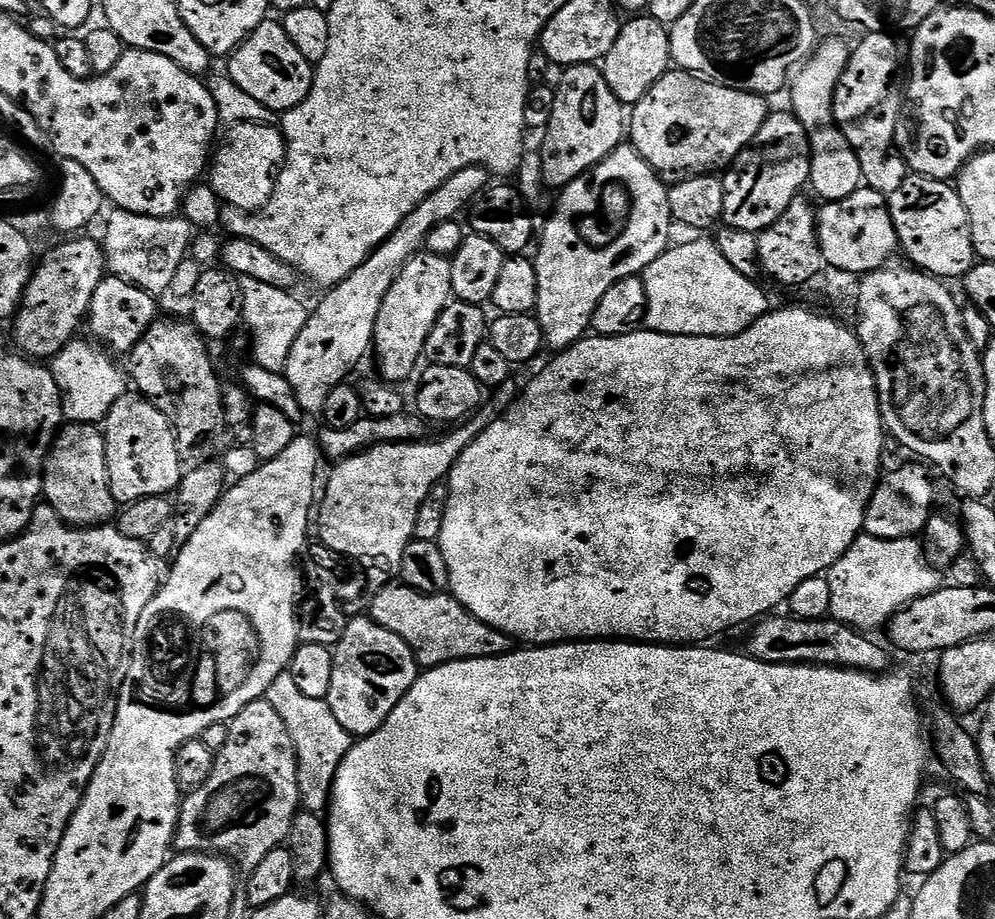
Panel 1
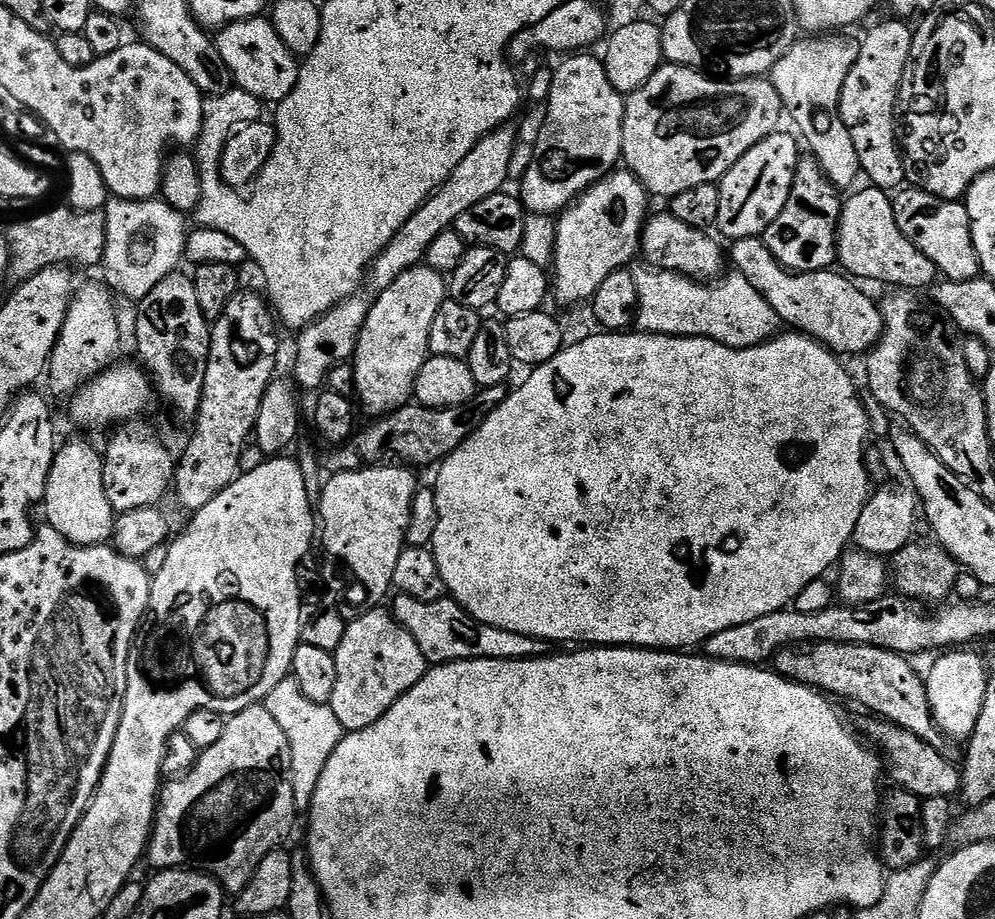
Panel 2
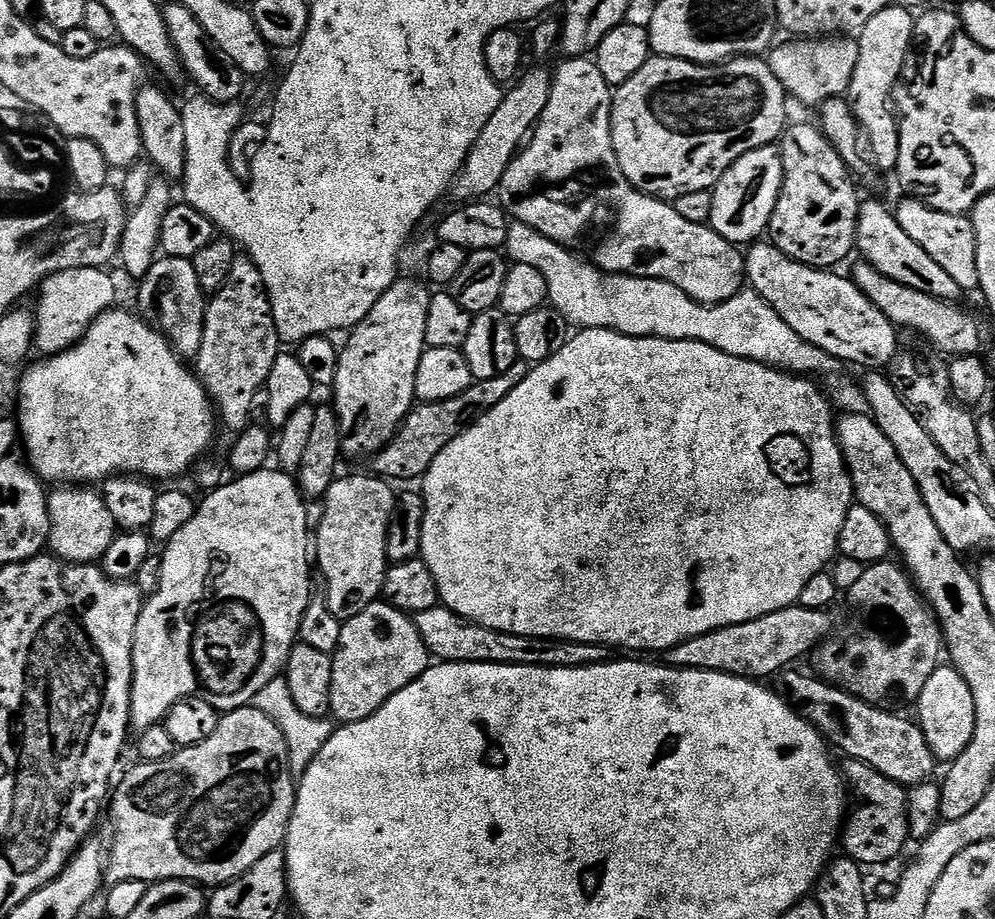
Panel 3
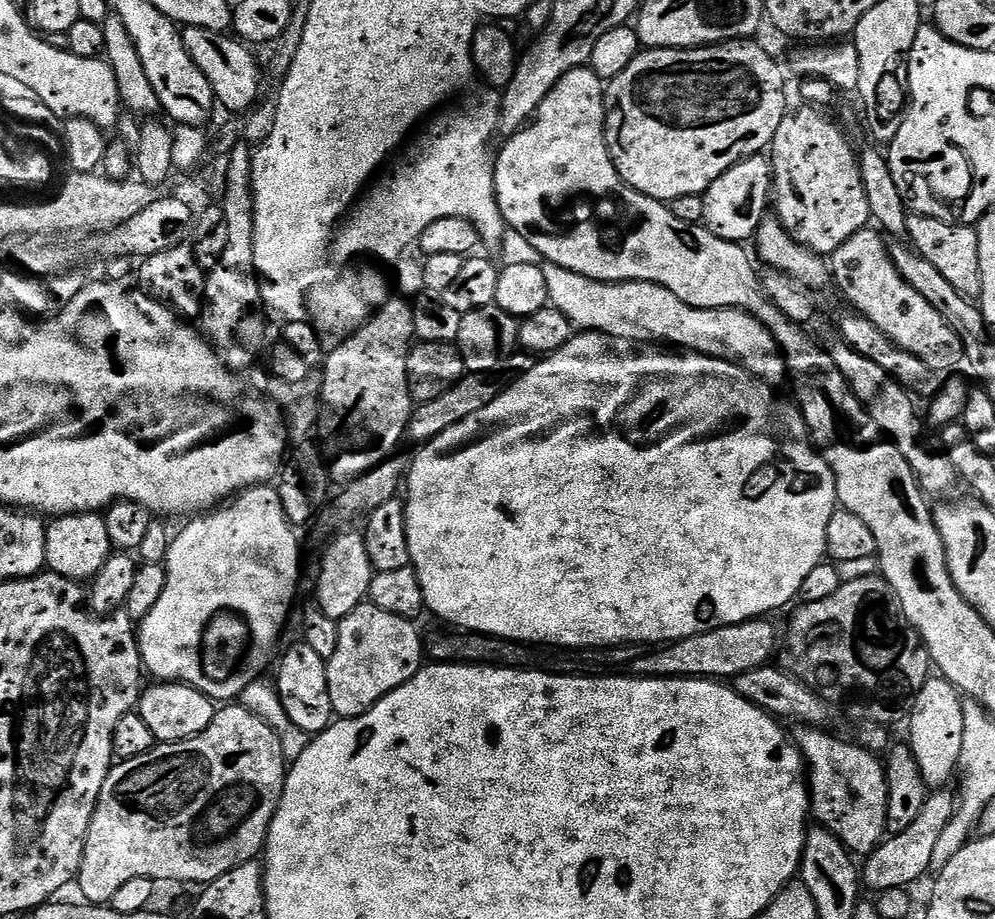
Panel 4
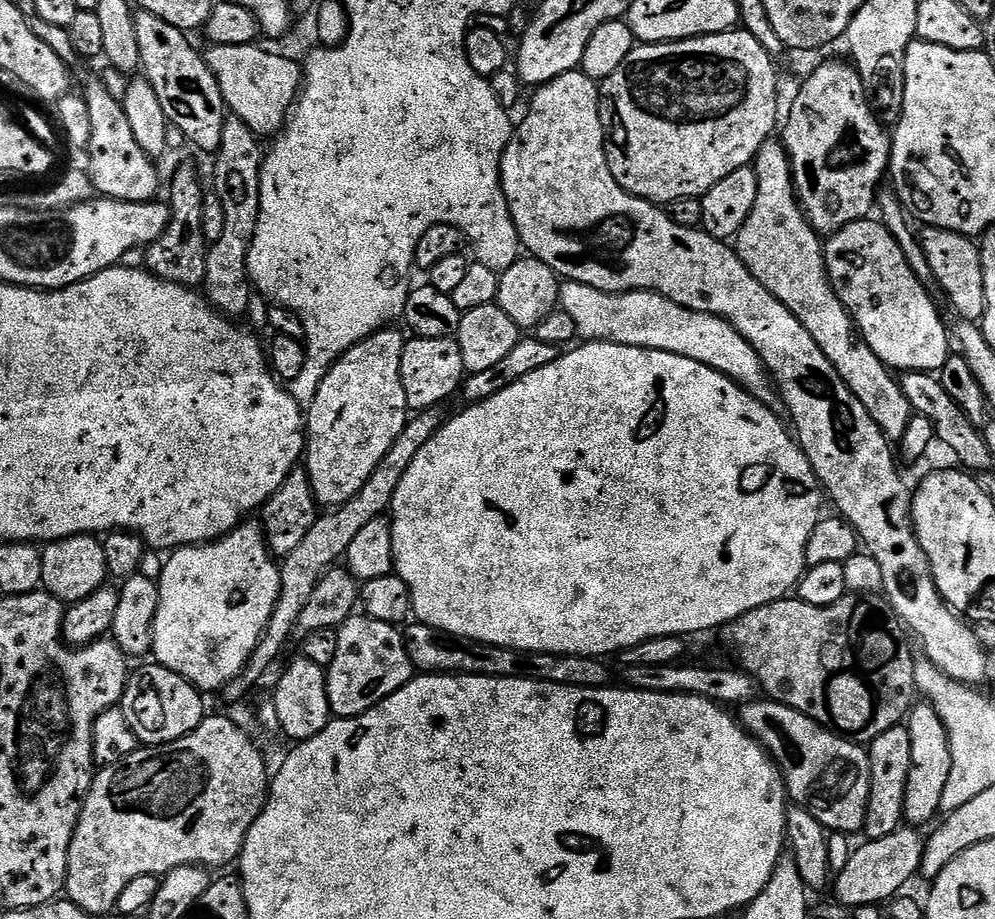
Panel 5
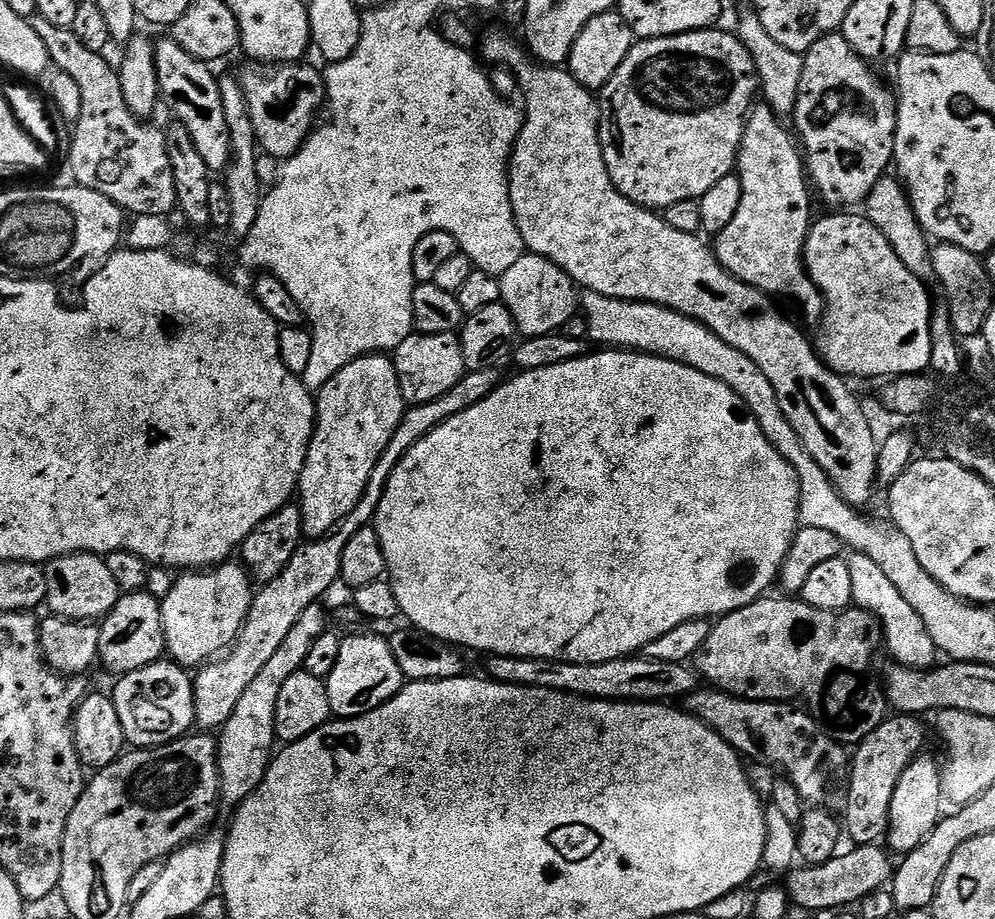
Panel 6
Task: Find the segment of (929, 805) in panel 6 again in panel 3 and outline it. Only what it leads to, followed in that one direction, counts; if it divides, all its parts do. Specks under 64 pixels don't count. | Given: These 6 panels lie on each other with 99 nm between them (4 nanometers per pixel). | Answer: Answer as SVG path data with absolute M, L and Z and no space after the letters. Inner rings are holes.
M941 666L930 674L930 682L922 686L922 694L918 701L918 723L928 743L928 751L940 762L951 762L958 758L970 746L974 738L976 725L976 707L974 694L970 694L970 686L958 669Z

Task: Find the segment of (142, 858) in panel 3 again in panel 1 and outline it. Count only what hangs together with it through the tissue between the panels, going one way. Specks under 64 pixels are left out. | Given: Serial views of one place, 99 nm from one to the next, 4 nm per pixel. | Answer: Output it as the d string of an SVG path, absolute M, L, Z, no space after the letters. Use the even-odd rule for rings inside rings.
M267 698L250 702L228 724L228 741L216 753L214 770L198 790L188 792L180 806L180 821L176 827L177 853L210 852L217 856L226 856L241 873L255 870L258 862L270 854L270 850L281 847L287 841L296 813L301 811L298 794L298 766L294 742L286 722Z

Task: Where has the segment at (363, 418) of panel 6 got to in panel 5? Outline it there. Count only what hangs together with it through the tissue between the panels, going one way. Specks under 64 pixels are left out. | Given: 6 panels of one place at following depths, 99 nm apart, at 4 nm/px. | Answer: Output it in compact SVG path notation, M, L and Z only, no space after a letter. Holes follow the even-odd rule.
M392 326L381 328L344 353L318 386L311 404L307 405L306 467L317 505L334 509L350 502L350 498L366 486L370 474L374 474L382 458L386 458L390 446L394 446L398 434L402 434L408 425L410 409L406 402L406 390L402 388L402 350L406 336L394 329Z

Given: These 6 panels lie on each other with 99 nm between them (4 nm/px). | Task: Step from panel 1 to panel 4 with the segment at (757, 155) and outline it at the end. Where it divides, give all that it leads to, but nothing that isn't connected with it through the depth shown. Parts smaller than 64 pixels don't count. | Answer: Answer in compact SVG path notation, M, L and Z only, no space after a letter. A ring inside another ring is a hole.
M767 155L748 156L740 160L726 174L708 187L704 193L704 227L718 234L718 238L726 238L737 242L748 242L756 235L761 221L766 218L770 208L772 191L772 166Z

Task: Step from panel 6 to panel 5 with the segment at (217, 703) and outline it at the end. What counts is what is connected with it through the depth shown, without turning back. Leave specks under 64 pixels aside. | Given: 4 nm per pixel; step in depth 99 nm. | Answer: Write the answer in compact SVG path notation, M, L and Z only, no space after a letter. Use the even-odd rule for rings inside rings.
M437 406L417 411L409 419L402 434L398 434L394 446L390 446L386 458L382 458L374 474L370 474L366 486L362 486L362 490L358 490L358 494L354 494L350 502L341 504L339 508L325 511L325 516L323 513L316 519L314 526L310 526L306 539L296 547L294 554L283 557L280 567L280 597L264 631L264 637L254 650L250 662L244 667L244 673L222 689L222 696L225 696L230 703L238 703L267 674L268 667L279 658L280 651L287 646L288 639L292 636L292 631L294 633L297 631L302 610L306 610L306 602L310 602L310 594L314 594L322 577L347 557L348 547L350 542L354 542L354 537L368 523L374 522L374 518L385 515L391 509L394 490L398 490L398 482L402 482L402 474L406 474L410 462L414 462L414 454L418 454L418 450L422 450L422 446L426 446L426 442L430 442L430 438L434 438L437 430L443 426L446 419L444 410L443 407Z

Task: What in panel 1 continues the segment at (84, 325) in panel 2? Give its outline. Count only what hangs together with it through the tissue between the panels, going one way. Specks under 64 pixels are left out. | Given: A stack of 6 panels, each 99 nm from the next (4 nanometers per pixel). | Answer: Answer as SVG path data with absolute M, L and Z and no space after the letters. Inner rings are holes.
M77 338L68 343L53 357L50 367L60 390L65 421L99 425L108 416L114 402L127 393L128 378L125 371L114 364L115 359L103 347L82 340Z

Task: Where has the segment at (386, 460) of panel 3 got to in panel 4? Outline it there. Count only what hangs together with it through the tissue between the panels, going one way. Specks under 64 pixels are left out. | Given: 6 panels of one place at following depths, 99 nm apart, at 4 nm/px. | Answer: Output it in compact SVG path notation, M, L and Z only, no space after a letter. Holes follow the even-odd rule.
M520 350L513 354L497 371L473 372L464 375L454 387L446 390L446 394L442 394L442 398L434 398L434 402L415 405L412 417L408 419L407 439L409 441L412 439L416 446L423 446L438 434L442 434L444 430L450 430L450 426L470 418L470 414L478 414L478 410L490 406L490 402L494 402L494 398L502 395L505 387L513 380L525 376L532 369L533 363L533 357Z

